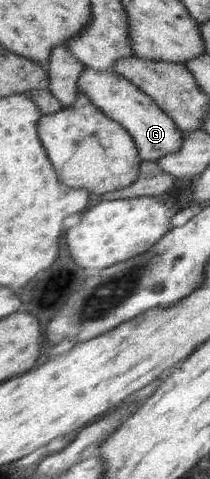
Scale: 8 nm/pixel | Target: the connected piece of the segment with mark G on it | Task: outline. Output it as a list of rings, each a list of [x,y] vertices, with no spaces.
[[[87,67],[79,75],[77,86],[105,116],[127,129],[143,160],[156,161],[181,148],[183,131],[178,128],[175,121],[167,116],[148,94],[114,70],[98,71]]]

